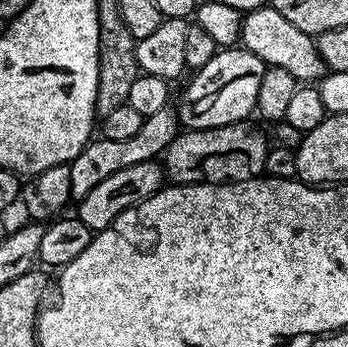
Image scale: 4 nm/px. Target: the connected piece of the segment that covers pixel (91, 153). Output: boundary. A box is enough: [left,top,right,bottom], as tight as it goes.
[67,103,179,201]

